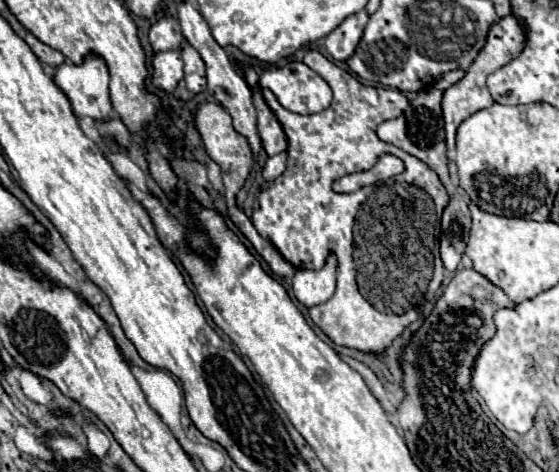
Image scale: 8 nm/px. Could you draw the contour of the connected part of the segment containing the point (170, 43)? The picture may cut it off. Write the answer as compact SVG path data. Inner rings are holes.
M170 16L158 18L158 22L152 24L150 28L150 44L154 52L166 52L166 50L180 50L184 36L180 30L178 20Z

